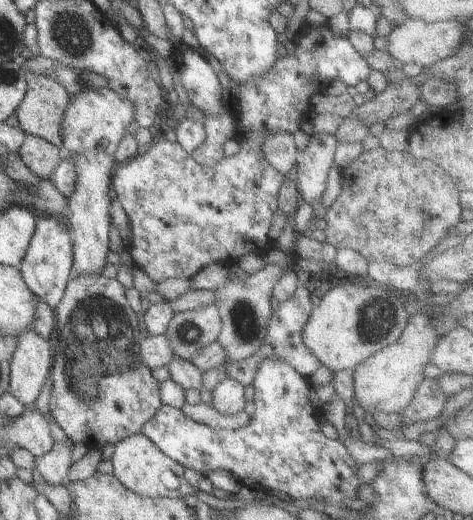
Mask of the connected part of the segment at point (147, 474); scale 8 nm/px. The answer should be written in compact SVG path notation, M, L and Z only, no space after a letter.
M140 433L134 434L122 438L114 446L114 452L110 457L112 462L112 475L132 493L147 498L181 498L180 495L186 493L186 491L182 491L182 485L186 487L186 480L184 481L182 479L183 467L177 461L164 455L147 437L144 437Z

